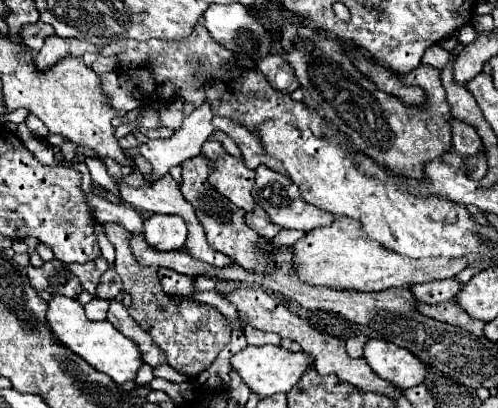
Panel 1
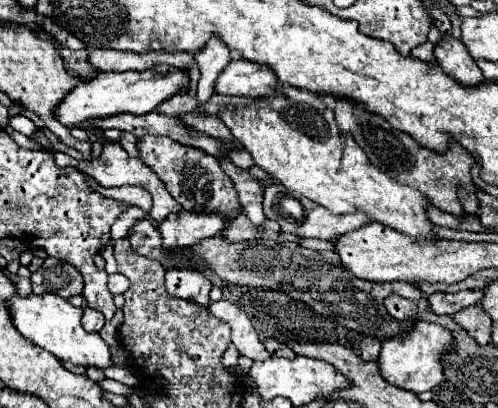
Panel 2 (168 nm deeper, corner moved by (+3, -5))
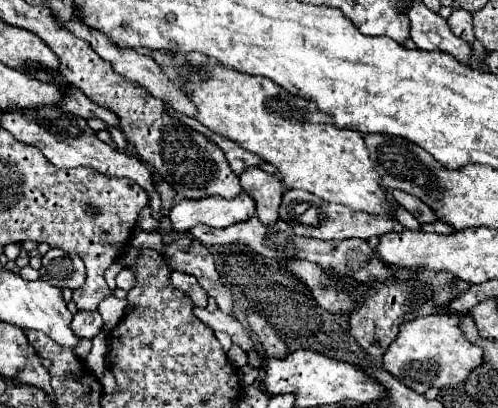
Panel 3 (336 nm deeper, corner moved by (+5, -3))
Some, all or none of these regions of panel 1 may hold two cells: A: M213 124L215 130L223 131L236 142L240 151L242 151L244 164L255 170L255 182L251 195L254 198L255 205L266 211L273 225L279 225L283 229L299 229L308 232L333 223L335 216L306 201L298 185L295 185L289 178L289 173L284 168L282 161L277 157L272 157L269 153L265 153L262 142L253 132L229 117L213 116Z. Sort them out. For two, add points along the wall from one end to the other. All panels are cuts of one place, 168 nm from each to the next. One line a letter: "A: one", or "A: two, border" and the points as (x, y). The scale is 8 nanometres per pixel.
A: two, border (254, 169), (258, 165), (263, 164), (288, 176)

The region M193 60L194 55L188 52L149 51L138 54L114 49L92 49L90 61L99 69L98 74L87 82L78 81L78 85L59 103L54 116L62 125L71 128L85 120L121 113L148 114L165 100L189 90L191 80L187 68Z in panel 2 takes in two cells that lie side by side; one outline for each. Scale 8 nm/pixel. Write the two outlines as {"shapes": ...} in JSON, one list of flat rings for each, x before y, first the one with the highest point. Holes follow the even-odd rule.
{"shapes":[[[92,49,90,61,101,72,144,71,159,64,169,64,187,69,194,55,188,52,164,53,149,51,142,54,114,49]],[[159,64,144,71,101,72,87,82,78,85,65,97,54,111,54,116,65,127,80,125,85,120,107,118,121,113,143,115,152,112,165,100,189,90,187,69,176,68,169,64]]]}

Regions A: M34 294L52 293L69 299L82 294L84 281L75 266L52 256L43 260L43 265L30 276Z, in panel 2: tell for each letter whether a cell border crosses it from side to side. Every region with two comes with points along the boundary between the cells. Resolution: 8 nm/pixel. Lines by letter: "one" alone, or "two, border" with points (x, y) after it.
A: one

